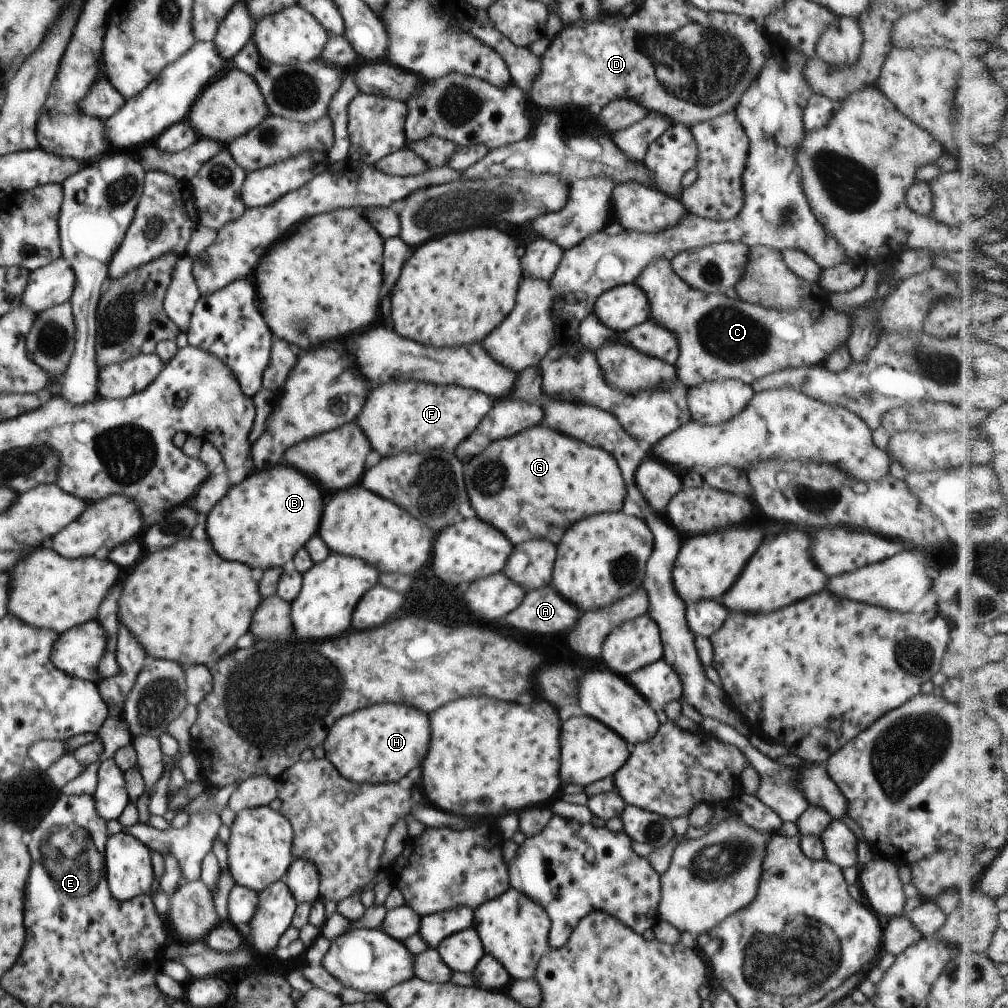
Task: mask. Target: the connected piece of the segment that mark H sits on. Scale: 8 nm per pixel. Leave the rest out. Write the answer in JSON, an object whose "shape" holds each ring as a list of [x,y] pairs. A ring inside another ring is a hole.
{"shape":[[[376,704],[376,706],[368,706],[364,710],[358,710],[354,714],[340,718],[332,725],[323,746],[325,758],[344,778],[358,784],[378,784],[378,782],[398,782],[412,768],[420,766],[426,754],[428,742],[430,742],[430,722],[424,712],[404,706],[404,704],[402,706],[400,704]]]}

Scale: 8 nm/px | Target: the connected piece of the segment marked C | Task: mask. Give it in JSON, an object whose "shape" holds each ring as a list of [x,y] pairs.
{"shape":[[[667,258],[656,259],[644,267],[634,284],[646,295],[649,302],[649,320],[669,330],[677,340],[679,357],[675,364],[677,378],[688,388],[703,382],[738,379],[751,385],[766,374],[784,369],[811,367],[826,362],[836,349],[845,345],[851,335],[851,318],[846,313],[827,307],[820,312],[810,310],[781,311],[740,300],[734,294],[706,294],[692,288],[680,278]]]}

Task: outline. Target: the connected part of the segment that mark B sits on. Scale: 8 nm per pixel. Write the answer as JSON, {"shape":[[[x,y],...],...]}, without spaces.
{"shape":[[[274,466],[232,486],[208,514],[206,532],[224,560],[238,560],[262,572],[266,568],[282,569],[318,530],[322,506],[320,490],[310,478],[290,466]]]}

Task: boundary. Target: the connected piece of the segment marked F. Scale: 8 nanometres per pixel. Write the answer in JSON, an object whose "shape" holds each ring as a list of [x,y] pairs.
{"shape":[[[422,382],[384,384],[370,392],[356,424],[362,428],[372,450],[382,458],[402,452],[424,452],[430,448],[454,450],[493,406],[492,398],[472,388]]]}

